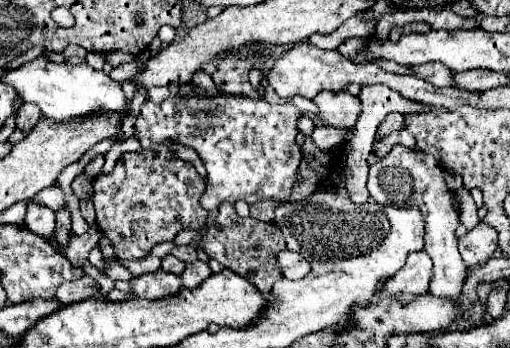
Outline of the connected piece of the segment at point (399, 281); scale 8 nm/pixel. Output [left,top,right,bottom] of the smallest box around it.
[381,250,433,302]

